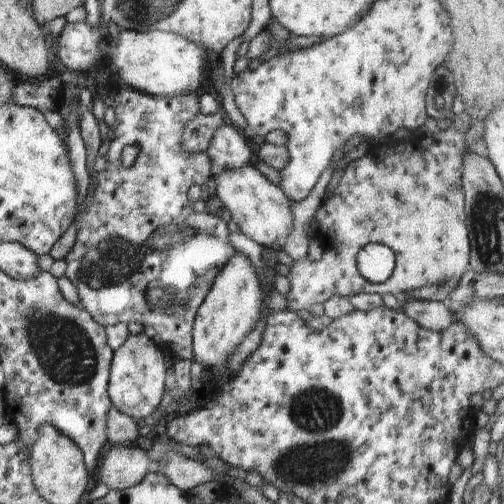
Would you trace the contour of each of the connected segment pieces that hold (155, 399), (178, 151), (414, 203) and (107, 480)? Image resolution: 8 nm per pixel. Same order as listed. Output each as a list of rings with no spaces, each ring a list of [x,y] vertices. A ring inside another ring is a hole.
[[[144,332],[128,335],[126,342],[121,344],[120,348],[113,350],[107,388],[111,404],[122,414],[141,423],[146,416],[150,416],[158,408],[164,396],[166,371],[164,356],[152,338]]]
[[[130,88],[121,89],[115,95],[115,136],[105,154],[106,168],[96,176],[92,202],[85,213],[79,213],[74,246],[63,258],[67,266],[64,276],[76,286],[80,302],[101,327],[115,322],[153,326],[176,359],[191,361],[194,359],[193,320],[197,310],[220,269],[236,253],[228,238],[227,222],[210,212],[196,214],[186,196],[193,184],[201,186],[212,181],[209,156],[204,151],[187,153],[181,147],[184,127],[199,113],[199,100],[195,93],[152,96]],[[128,145],[138,146],[139,153],[134,164],[124,168],[120,153]]]
[[[453,128],[446,130],[446,160],[426,161],[408,142],[397,142],[398,146],[380,144],[374,148],[374,154],[365,153],[361,158],[351,161],[345,168],[338,186],[331,192],[326,192],[322,204],[315,212],[314,220],[317,234],[321,230],[330,230],[323,242],[323,258],[318,261],[305,259],[294,261],[291,273],[286,277],[289,282],[288,294],[285,296],[288,310],[310,310],[312,304],[322,304],[331,296],[338,295],[348,298],[351,294],[369,292],[386,294],[390,292],[395,297],[410,294],[411,291],[432,285],[458,282],[468,270],[470,260],[469,232],[465,223],[465,196],[461,185],[463,156],[469,151],[466,148],[464,133]],[[380,242],[392,248],[396,254],[395,267],[390,278],[383,283],[371,283],[362,278],[356,266],[356,255],[368,243]]]
[[[114,445],[101,456],[95,479],[98,484],[106,484],[109,490],[121,491],[146,476],[149,461],[145,447]]]

